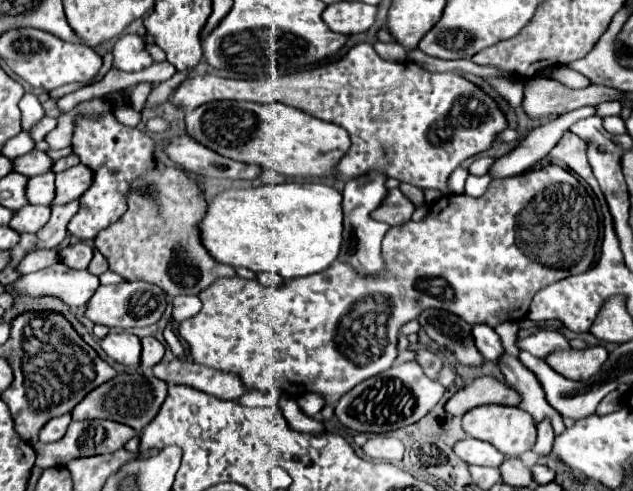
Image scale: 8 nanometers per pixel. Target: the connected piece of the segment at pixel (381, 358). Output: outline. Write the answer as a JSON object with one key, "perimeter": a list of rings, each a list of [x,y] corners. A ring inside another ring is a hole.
{"perimeter":[[[543,165],[541,169],[531,169],[513,177],[503,177],[503,179],[495,179],[489,189],[481,195],[481,197],[469,197],[469,195],[447,195],[447,197],[439,197],[443,199],[443,209],[441,203],[433,203],[431,205],[431,213],[423,219],[423,221],[407,221],[403,225],[391,227],[387,231],[387,237],[383,241],[383,261],[385,261],[385,269],[377,275],[361,275],[357,273],[351,265],[345,265],[341,261],[335,261],[335,265],[331,265],[331,269],[325,269],[323,273],[315,273],[311,277],[299,277],[299,279],[291,279],[285,281],[281,287],[265,287],[255,279],[241,279],[241,277],[219,277],[215,279],[207,289],[203,289],[199,293],[199,299],[203,301],[203,309],[199,315],[195,315],[193,319],[187,319],[179,325],[179,333],[181,337],[189,343],[191,347],[191,357],[195,359],[195,363],[205,365],[205,367],[213,367],[219,371],[231,371],[237,373],[241,377],[241,381],[245,383],[245,387],[249,389],[259,389],[259,391],[267,391],[269,389],[269,377],[275,379],[277,387],[281,391],[285,391],[289,397],[299,397],[301,393],[323,393],[327,405],[335,405],[349,389],[353,389],[357,383],[389,369],[397,357],[397,335],[399,329],[411,321],[417,319],[421,309],[447,309],[459,317],[463,317],[467,323],[475,325],[475,323],[487,323],[491,327],[497,327],[499,323],[505,321],[521,321],[525,319],[525,313],[529,311],[529,303],[533,299],[533,295],[537,291],[541,291],[543,287],[557,283],[565,277],[583,273],[589,269],[589,265],[593,263],[595,257],[595,243],[597,243],[597,233],[599,233],[599,217],[593,205],[593,199],[589,197],[587,189],[579,183],[579,179],[569,173],[567,169],[559,167],[559,165]]]}

